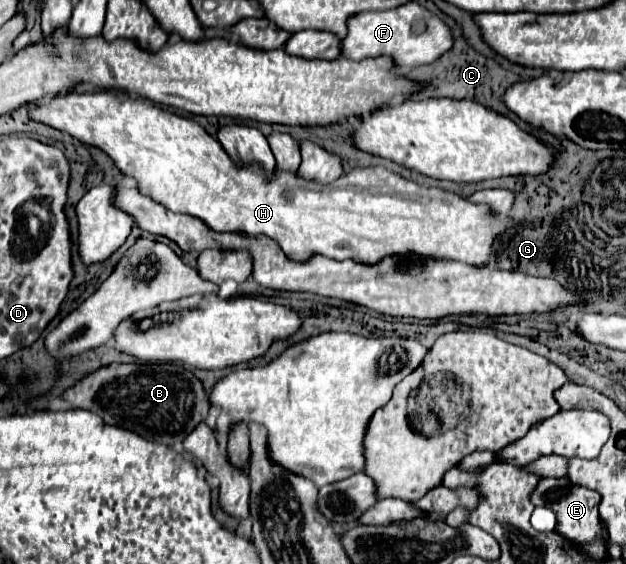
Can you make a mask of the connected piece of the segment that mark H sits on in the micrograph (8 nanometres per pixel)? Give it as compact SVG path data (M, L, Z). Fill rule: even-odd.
M112 91L56 95L50 103L34 107L30 117L68 133L82 143L96 145L106 151L122 169L122 173L136 179L136 185L144 195L150 195L158 203L170 207L170 211L200 217L214 231L244 231L248 235L266 235L296 261L304 261L310 255L320 253L338 261L356 259L358 263L378 263L386 255L414 251L420 255L456 259L482 267L494 259L492 241L502 231L512 227L508 219L492 217L486 205L474 205L454 193L416 185L384 167L356 169L328 185L298 179L296 173L274 173L274 179L268 183L260 165L238 169L222 145L212 139L196 121L162 111L144 101L120 101Z

